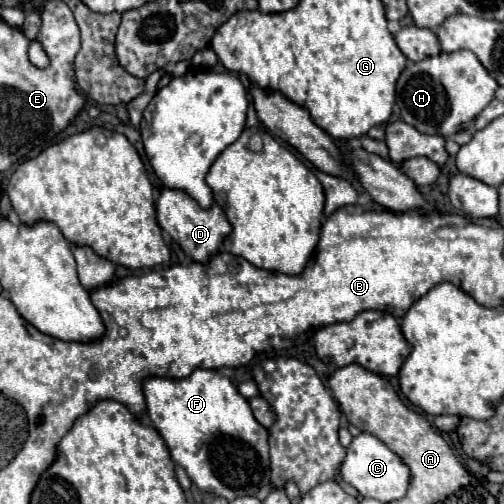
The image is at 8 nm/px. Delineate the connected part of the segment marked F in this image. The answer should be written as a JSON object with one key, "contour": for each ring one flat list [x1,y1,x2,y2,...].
{"contour":[[194,370,188,378,148,378,144,382,144,396,148,406,148,418,166,442,172,460,186,470,190,480,208,494,234,500,238,496,256,496,260,488,270,482,270,446,268,430,254,418,248,400,238,388,222,376,218,370]]}

